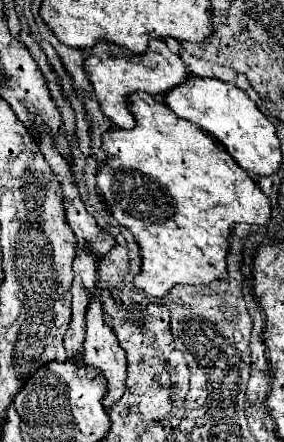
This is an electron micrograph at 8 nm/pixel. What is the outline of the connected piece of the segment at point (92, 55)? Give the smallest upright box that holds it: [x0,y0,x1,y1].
[83,38,191,128]

